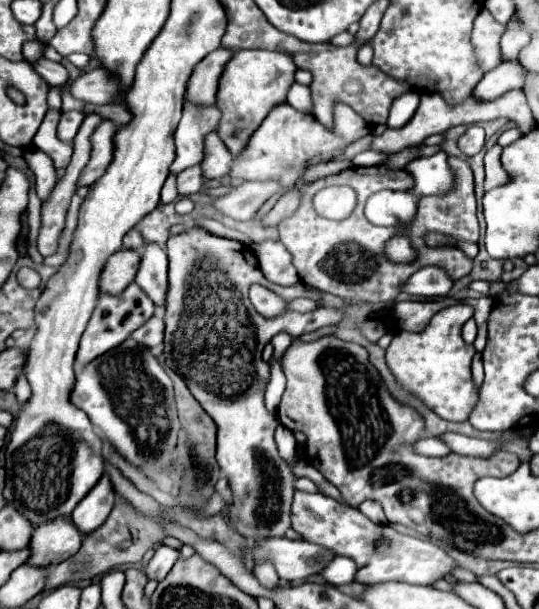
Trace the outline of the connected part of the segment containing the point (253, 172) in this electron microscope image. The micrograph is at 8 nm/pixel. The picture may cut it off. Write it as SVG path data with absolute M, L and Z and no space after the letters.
M279 103L271 109L271 113L251 137L247 149L235 161L231 177L253 181L277 181L279 185L283 185L283 189L293 187L309 167L341 157L347 145L351 145L359 137L365 137L367 133L371 133L367 123L345 103L335 105L333 129L327 129L313 115L297 111L289 103Z

